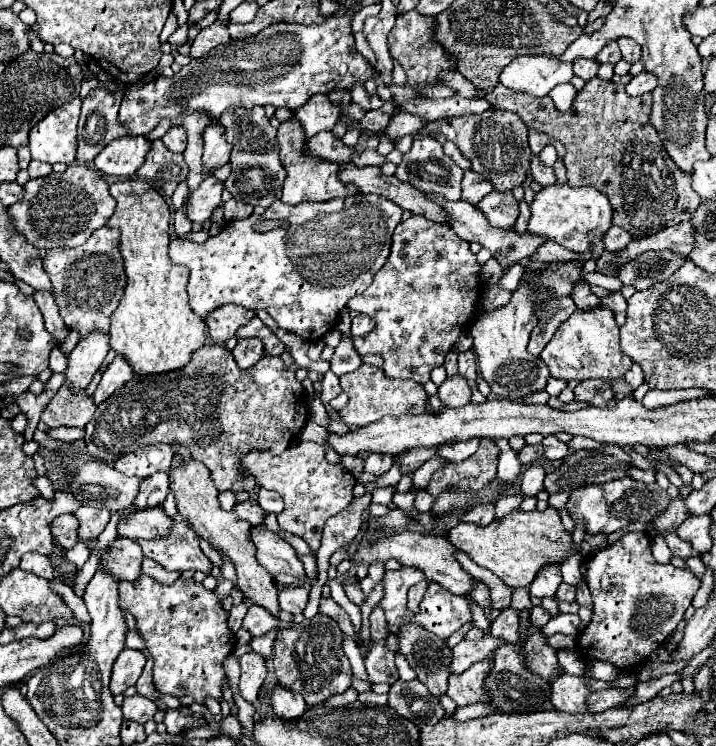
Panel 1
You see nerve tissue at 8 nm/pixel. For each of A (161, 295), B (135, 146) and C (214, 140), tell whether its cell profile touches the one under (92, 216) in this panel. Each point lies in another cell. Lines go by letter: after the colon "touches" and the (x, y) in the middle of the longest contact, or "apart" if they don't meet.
A: touches (115, 204)
B: touches (99, 171)
C: apart

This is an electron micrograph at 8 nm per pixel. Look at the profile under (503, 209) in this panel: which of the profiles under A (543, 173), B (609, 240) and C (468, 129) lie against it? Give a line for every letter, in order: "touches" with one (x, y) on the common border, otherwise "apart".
A: apart
B: apart
C: touches (502, 191)

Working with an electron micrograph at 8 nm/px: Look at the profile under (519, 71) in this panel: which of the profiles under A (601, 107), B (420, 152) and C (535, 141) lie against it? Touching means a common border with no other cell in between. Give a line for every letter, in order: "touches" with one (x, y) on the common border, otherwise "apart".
A: touches (522, 91)
B: apart
C: apart

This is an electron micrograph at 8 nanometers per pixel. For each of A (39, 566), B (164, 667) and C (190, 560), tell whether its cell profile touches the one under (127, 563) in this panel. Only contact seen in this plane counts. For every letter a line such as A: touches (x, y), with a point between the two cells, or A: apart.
A: apart
B: touches (131, 580)
C: touches (140, 547)

